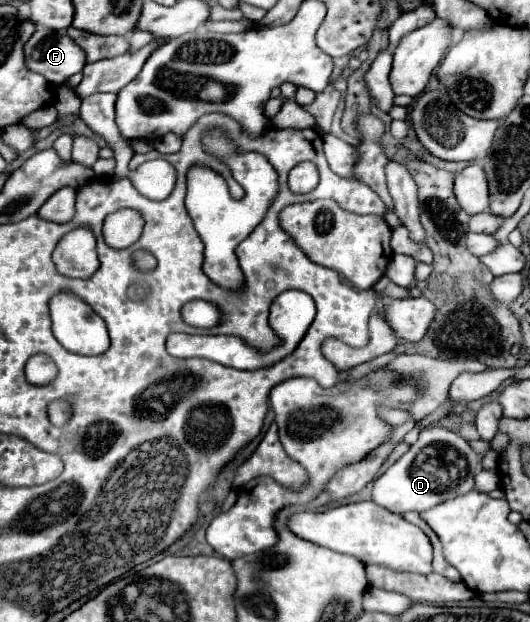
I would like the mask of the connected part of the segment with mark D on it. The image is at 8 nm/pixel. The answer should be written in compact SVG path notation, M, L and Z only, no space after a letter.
M428 426L420 432L418 442L412 444L402 458L374 480L372 502L394 514L404 514L410 510L424 512L444 500L474 490L478 460L480 456L474 454L470 444L460 434L442 426Z

